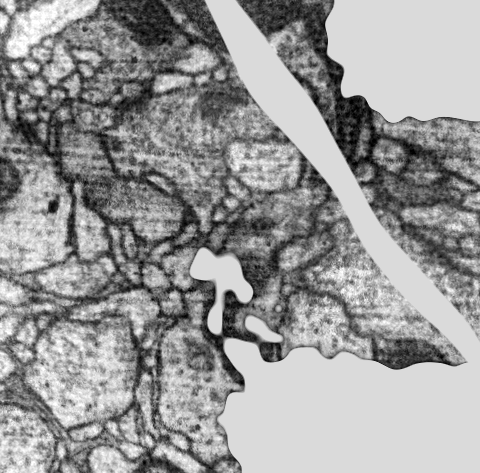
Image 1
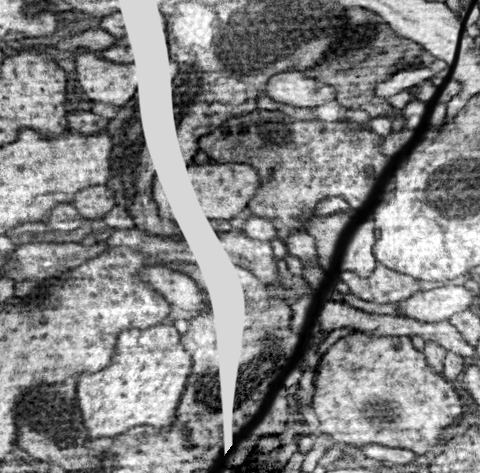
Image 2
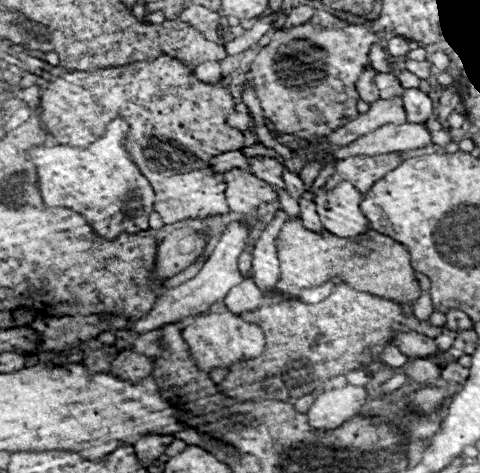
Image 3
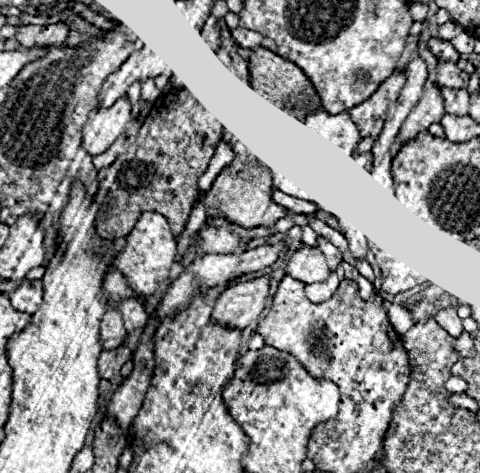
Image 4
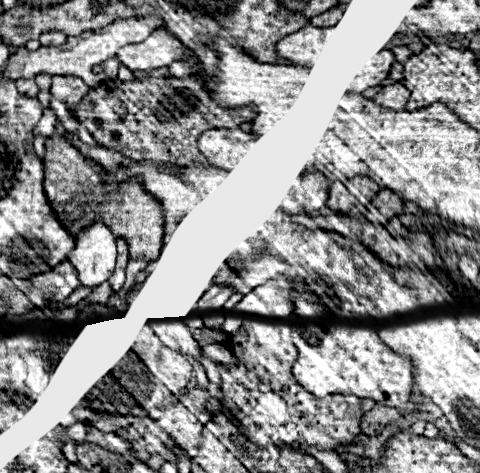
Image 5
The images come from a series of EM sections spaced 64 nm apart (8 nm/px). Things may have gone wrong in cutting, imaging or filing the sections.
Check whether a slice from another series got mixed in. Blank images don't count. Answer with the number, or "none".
none

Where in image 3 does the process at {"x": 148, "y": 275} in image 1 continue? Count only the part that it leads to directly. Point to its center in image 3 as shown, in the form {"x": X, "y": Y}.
{"x": 271, "y": 170}

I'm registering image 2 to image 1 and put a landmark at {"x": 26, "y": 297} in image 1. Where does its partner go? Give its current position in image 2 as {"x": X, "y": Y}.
{"x": 424, "y": 306}

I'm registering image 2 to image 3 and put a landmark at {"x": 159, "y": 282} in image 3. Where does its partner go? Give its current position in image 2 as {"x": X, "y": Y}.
{"x": 164, "y": 271}

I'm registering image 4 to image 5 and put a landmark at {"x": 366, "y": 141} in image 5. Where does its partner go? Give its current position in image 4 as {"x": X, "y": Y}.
{"x": 76, "y": 303}

